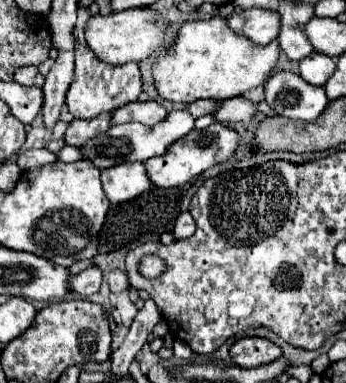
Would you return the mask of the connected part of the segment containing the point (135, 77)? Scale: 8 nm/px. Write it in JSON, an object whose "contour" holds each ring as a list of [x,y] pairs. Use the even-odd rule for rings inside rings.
{"contour":[[[76,45],[74,79],[66,95],[66,105],[76,119],[94,119],[100,113],[112,113],[114,109],[120,109],[136,101],[140,93],[142,93],[142,75],[138,63],[126,63],[118,67],[106,65],[104,61],[98,61],[98,57],[90,47]]]}

